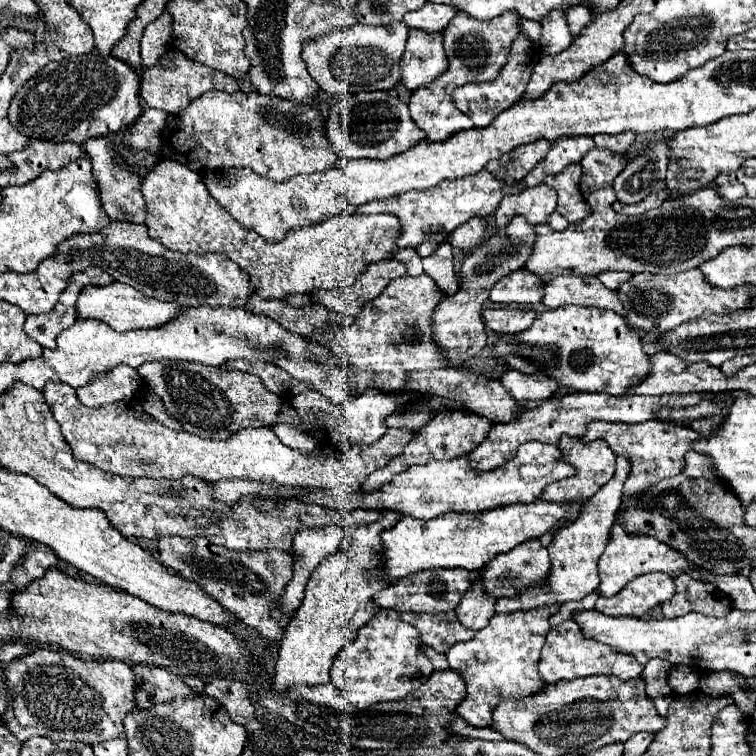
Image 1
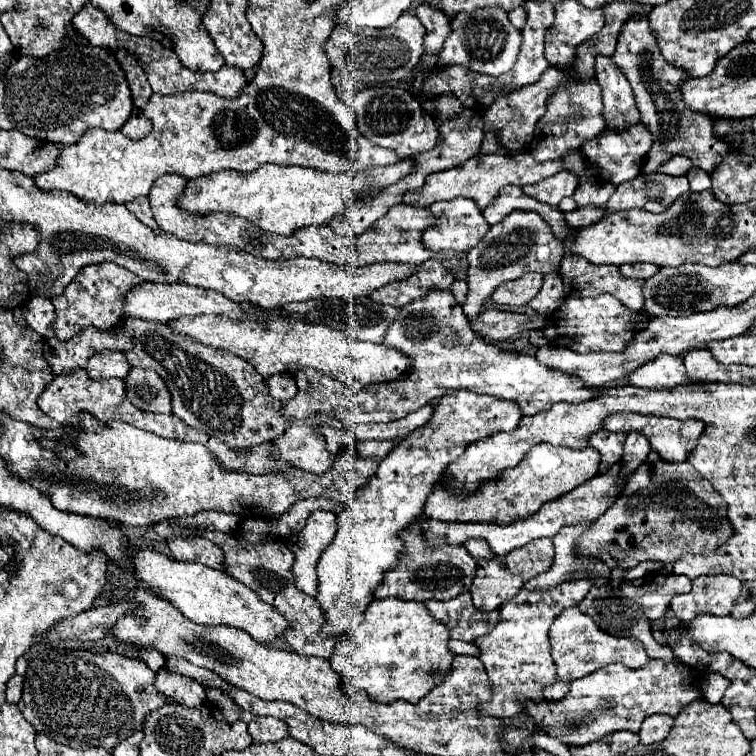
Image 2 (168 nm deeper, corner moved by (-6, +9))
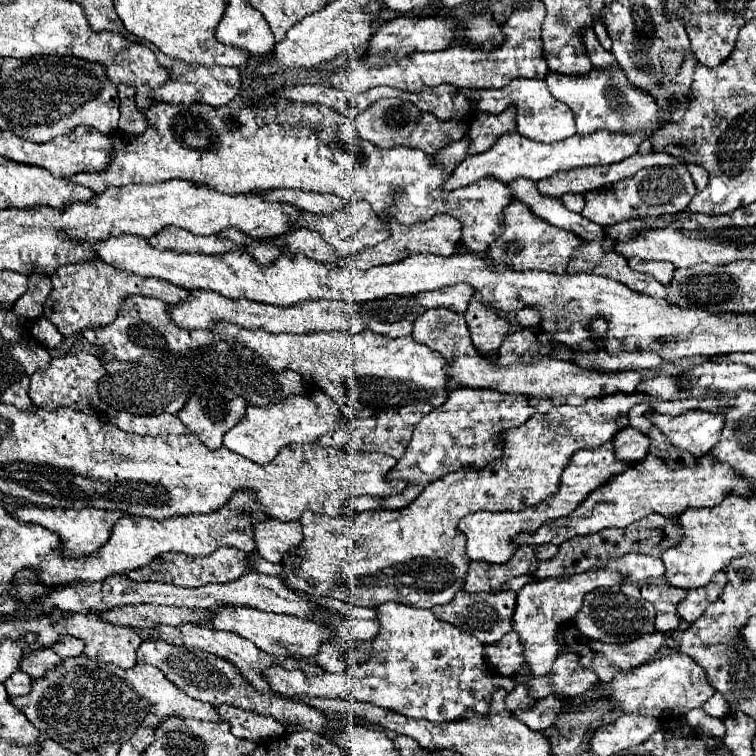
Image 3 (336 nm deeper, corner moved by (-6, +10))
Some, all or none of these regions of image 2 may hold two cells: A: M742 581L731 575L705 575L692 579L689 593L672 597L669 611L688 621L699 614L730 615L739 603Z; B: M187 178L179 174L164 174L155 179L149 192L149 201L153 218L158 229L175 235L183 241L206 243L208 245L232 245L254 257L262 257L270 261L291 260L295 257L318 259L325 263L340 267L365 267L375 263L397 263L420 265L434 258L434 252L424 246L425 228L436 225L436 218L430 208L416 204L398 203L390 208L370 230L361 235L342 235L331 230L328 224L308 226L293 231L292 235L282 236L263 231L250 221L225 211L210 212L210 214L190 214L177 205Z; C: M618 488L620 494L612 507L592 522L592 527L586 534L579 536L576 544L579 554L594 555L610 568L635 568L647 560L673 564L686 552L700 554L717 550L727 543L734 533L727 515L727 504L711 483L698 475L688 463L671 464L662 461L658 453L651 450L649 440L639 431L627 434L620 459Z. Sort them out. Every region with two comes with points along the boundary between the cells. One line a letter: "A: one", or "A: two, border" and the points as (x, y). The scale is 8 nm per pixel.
A: one
B: one
C: two, border (651, 450), (628, 477), (620, 490)

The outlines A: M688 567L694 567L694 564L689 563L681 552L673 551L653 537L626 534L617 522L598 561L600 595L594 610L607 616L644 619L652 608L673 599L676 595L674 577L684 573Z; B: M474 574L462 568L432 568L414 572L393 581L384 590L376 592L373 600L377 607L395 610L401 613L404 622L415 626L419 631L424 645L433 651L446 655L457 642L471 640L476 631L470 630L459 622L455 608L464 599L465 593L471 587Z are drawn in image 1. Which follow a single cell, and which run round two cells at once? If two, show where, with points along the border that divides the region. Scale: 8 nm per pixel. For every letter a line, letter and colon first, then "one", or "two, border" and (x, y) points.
A: two, border (673, 577), (664, 571), (646, 572), (633, 577), (612, 595), (600, 595)
B: two, border (453, 611), (437, 611), (435, 613), (404, 611), (401, 614)

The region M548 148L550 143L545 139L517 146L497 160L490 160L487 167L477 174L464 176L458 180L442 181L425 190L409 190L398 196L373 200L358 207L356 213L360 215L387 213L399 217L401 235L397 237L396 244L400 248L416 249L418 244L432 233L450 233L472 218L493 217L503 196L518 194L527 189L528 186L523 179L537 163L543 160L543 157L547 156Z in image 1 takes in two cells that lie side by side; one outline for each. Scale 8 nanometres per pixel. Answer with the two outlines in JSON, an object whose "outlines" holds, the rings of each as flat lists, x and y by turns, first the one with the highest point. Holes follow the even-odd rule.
{"outlines":[[[545,139,517,146,497,160,490,160,486,170,489,170,495,179,507,184,517,184,525,179,526,174,543,160,543,157,547,156,548,148,550,143]],[[483,168,477,174,464,176,458,180,442,181,425,190,409,190,398,196,373,200,358,207,356,213,360,215,387,213,399,217,401,235,397,237,396,244,400,248,416,249,418,244,421,244,423,239,432,233,450,233,472,218,493,217,503,196,518,194,527,187,523,181,512,185,495,179,489,170]]]}

